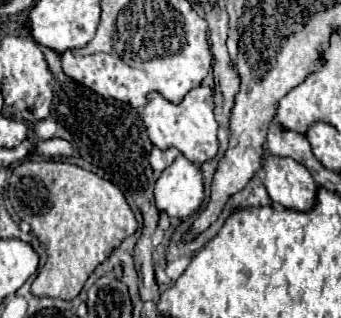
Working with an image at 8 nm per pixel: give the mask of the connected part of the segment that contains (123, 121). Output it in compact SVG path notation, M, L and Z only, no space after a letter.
M42 46L42 52L44 52L48 68L56 80L54 102L52 102L52 120L58 124L56 136L72 142L72 146L78 150L78 154L86 162L90 162L94 168L98 168L102 178L116 184L142 212L144 228L142 228L142 236L134 248L134 260L136 260L136 270L138 270L138 278L140 278L140 296L144 302L158 300L160 292L158 292L158 284L154 280L154 258L152 258L152 234L158 224L158 210L154 206L154 192L152 192L156 180L152 176L150 162L148 162L152 142L146 134L140 114L138 114L138 110L134 110L132 106L128 106L124 102L118 102L118 100L106 102L96 92L70 80L62 72L58 54L54 54L54 50L44 48L44 46Z

